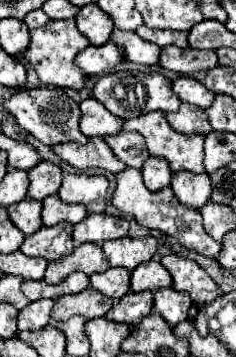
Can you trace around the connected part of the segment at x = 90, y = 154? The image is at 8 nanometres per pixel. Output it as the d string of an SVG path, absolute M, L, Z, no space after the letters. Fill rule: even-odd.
M89 139L87 145L77 145L77 143L61 143L59 147L53 147L53 151L65 159L69 165L73 165L75 169L105 169L111 173L121 173L127 169L127 165L123 161L119 161L111 147L101 139Z

